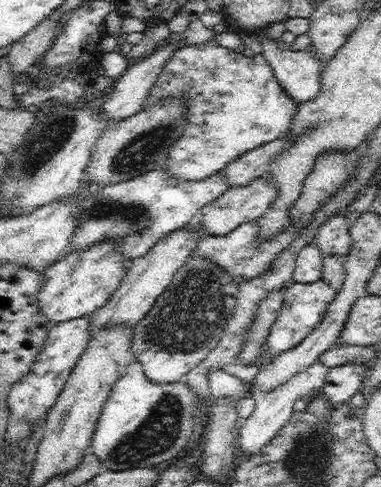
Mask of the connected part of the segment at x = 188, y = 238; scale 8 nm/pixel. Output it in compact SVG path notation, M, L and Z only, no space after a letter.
M196 219L188 226L164 235L148 253L132 259L118 290L102 307L97 309L96 317L90 319L92 332L96 328L102 329L108 323L121 323L133 328L152 309L156 299L173 283L177 271L192 257L199 239L206 235L209 234L201 227L199 219Z

